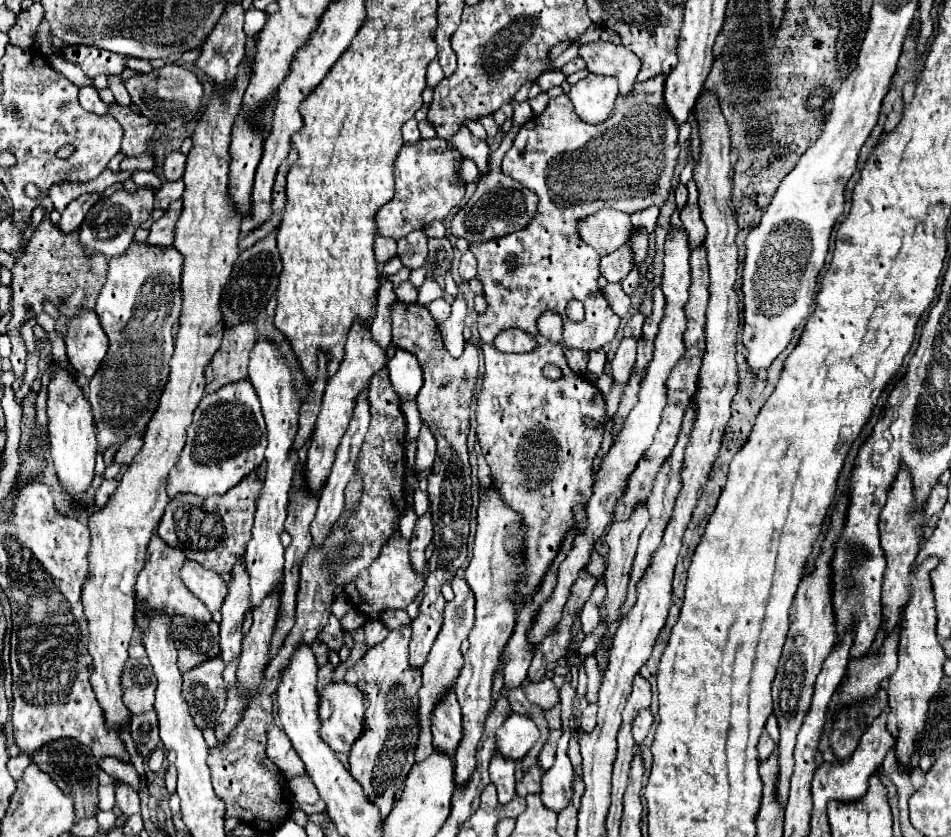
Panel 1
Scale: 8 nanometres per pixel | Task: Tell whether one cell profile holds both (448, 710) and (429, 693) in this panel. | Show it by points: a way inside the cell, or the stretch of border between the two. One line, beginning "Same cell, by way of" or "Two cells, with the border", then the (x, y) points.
Two cells, with the border (435, 749), (432, 742), (431, 715), (432, 710), (435, 709), (435, 705), (437, 705), (439, 701), (442, 700), (442, 696), (444, 695)

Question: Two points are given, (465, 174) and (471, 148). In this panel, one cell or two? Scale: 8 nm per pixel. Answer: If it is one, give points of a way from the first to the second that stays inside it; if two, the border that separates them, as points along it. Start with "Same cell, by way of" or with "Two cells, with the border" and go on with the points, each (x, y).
Two cells, with the border (462, 157), (472, 159), (478, 165), (481, 174)

